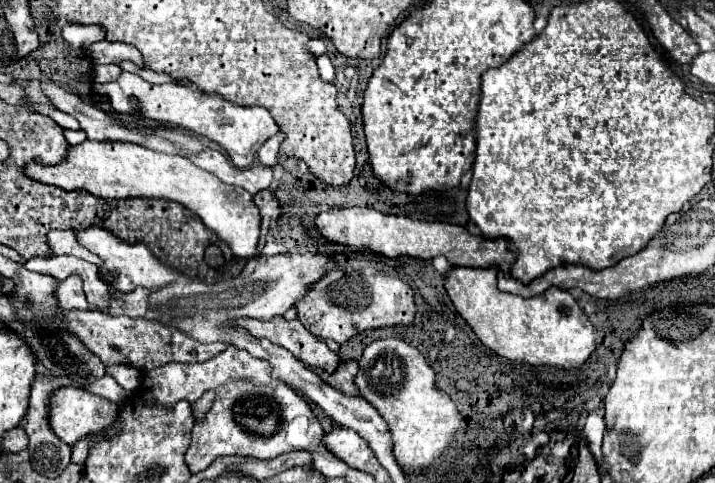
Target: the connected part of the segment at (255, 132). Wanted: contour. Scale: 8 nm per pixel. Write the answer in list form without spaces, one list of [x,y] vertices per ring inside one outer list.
[[[126,73],[112,81],[96,87],[98,93],[104,93],[110,97],[112,107],[116,113],[126,113],[126,115],[142,115],[148,119],[154,119],[158,123],[168,123],[168,125],[180,125],[186,127],[198,135],[204,135],[218,145],[222,145],[232,163],[236,167],[250,167],[256,159],[258,149],[274,137],[280,129],[270,115],[268,109],[254,105],[254,107],[242,107],[226,101],[224,97],[218,97],[214,93],[202,93],[200,89],[192,89],[188,85],[178,85],[178,83],[166,83],[166,85],[150,85],[146,83],[140,75]]]

